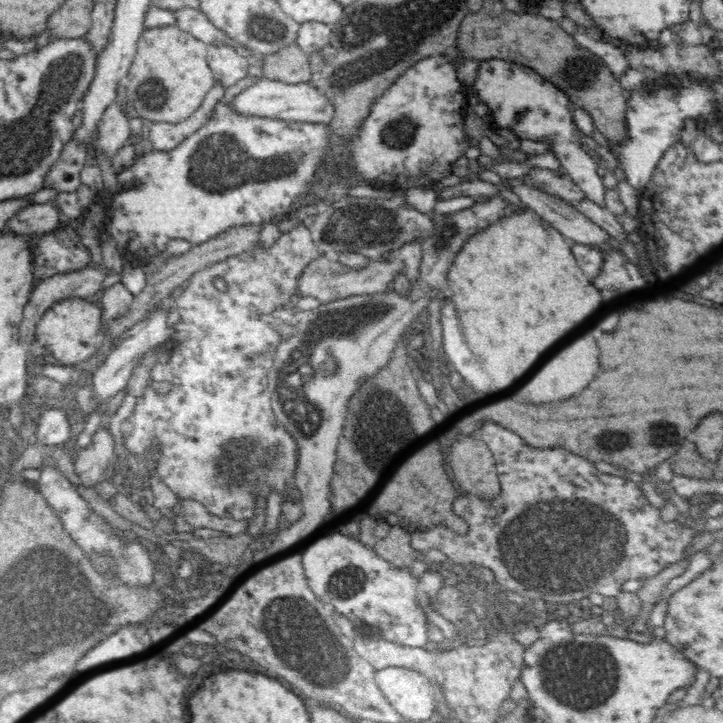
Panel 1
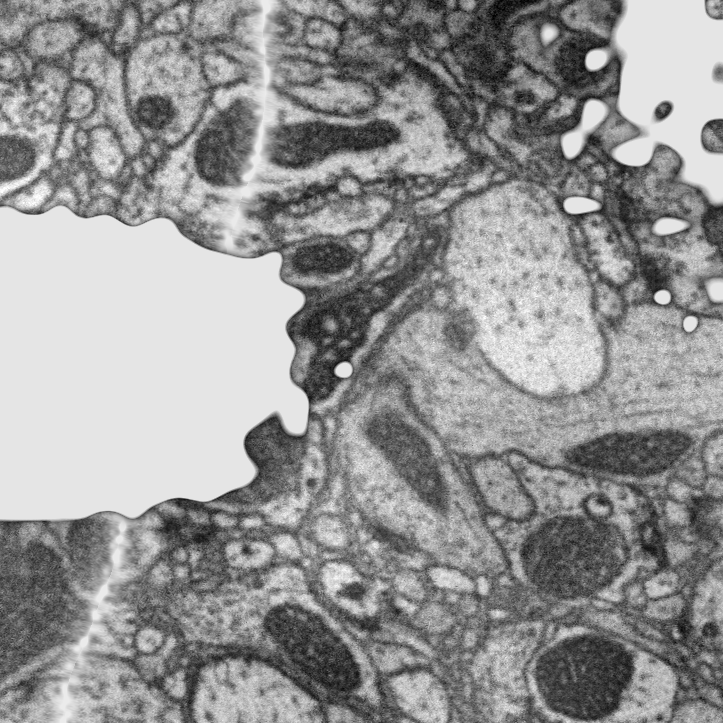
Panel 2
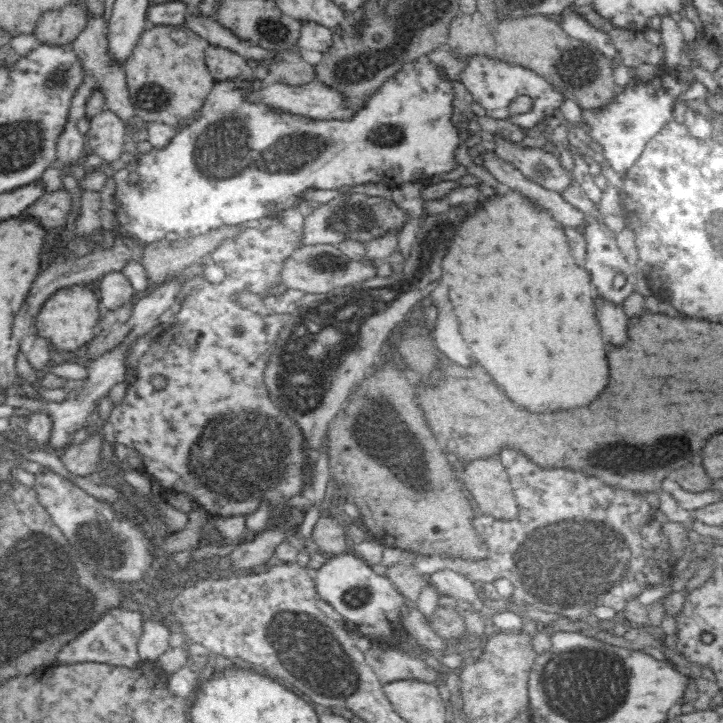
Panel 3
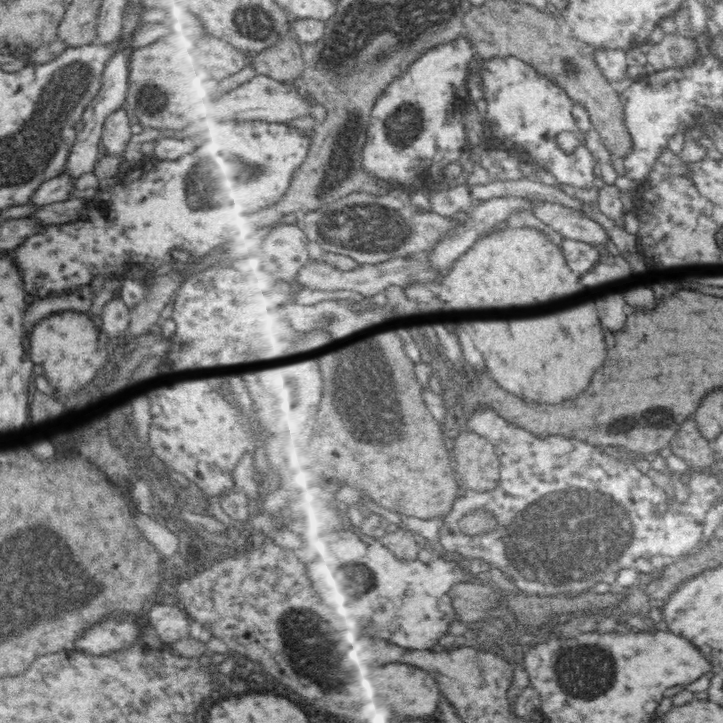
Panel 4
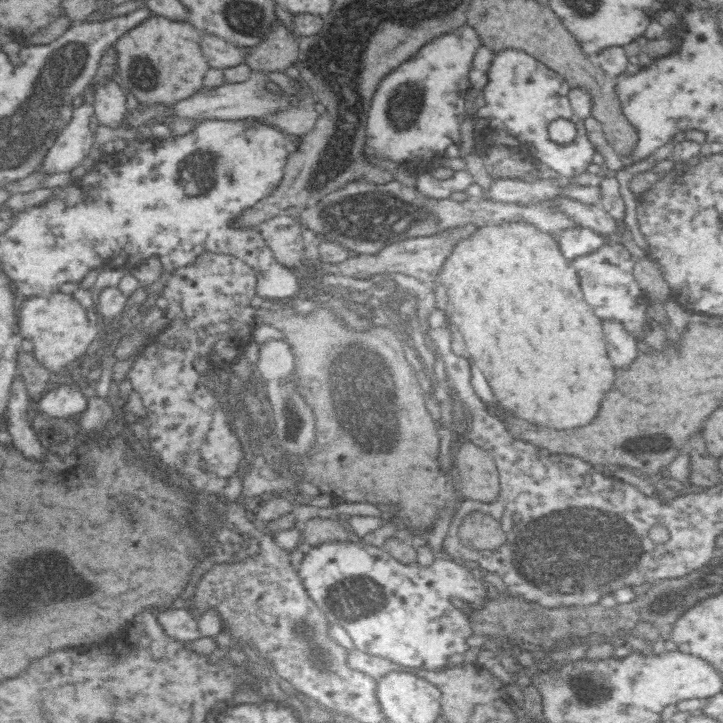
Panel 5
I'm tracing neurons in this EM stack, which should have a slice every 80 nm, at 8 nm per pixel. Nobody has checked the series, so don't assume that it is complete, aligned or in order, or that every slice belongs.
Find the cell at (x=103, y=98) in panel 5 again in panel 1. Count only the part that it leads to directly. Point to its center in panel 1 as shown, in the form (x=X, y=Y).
(x=112, y=133)

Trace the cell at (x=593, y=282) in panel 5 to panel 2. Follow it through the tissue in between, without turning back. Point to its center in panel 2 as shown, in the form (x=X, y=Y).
(x=605, y=249)

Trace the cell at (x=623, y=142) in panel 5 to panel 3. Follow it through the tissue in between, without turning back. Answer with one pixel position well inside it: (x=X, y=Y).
(x=578, y=70)

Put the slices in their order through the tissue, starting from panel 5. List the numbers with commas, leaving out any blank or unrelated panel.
5, 4, 1, 3, 2

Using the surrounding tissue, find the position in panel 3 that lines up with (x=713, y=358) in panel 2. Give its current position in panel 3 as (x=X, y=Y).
(x=711, y=365)

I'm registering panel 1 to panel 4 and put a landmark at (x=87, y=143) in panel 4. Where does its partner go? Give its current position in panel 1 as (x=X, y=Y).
(x=85, y=129)

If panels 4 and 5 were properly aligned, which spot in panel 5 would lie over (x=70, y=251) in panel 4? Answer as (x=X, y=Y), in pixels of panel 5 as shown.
(x=66, y=236)

